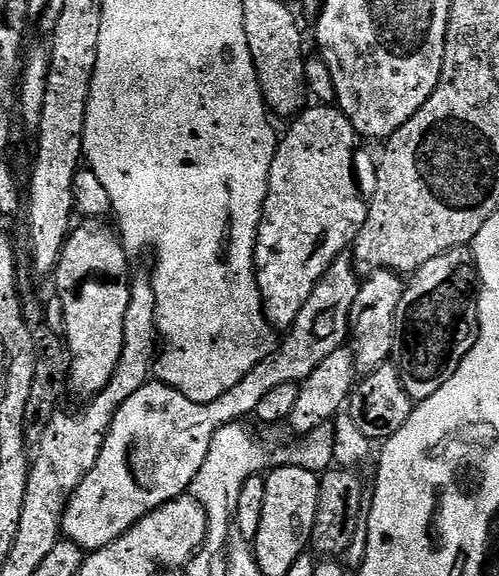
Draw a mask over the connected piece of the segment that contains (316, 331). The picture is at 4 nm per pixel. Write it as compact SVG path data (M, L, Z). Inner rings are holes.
M346 253L338 255L336 261L328 265L324 277L320 277L316 289L312 289L312 297L304 301L300 317L296 317L294 324L283 334L286 335L283 339L281 336L274 352L264 357L264 361L260 361L256 369L249 371L239 383L232 385L228 393L216 397L216 401L197 403L184 397L184 393L172 389L167 383L157 381L147 381L143 387L136 389L136 393L132 393L132 397L128 397L128 401L120 405L108 429L104 449L100 449L96 465L92 465L84 481L80 481L80 485L66 502L66 512L62 514L62 535L71 539L77 547L81 547L83 552L91 553L116 541L158 507L185 496L194 486L196 473L200 473L200 465L204 465L204 457L208 457L212 437L219 427L245 420L245 415L253 416L264 393L280 385L301 383L310 376L312 369L316 369L316 365L320 365L320 361L324 361L324 357L336 353L336 349L344 346L352 331L350 314L359 286L360 275L354 266L353 258Z

